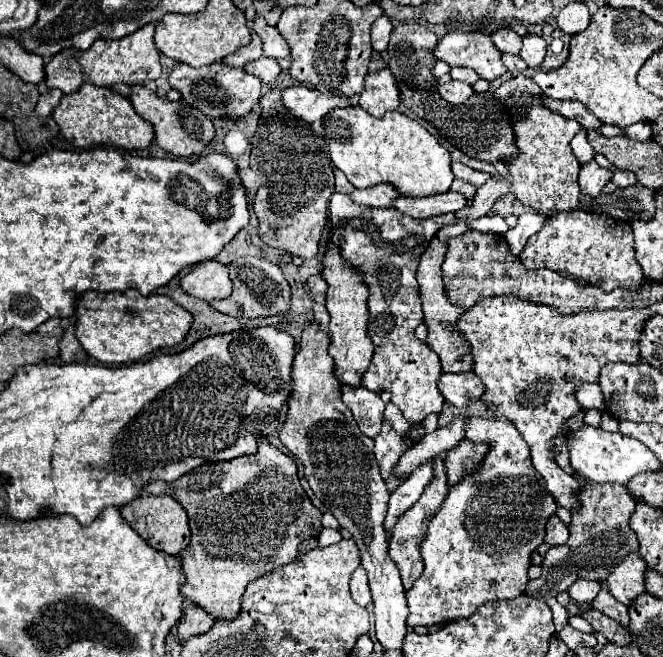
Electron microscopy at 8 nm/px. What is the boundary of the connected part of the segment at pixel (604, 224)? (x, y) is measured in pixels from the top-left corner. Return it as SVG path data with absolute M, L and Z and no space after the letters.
M584 210L550 216L542 230L530 236L520 254L520 262L528 270L548 268L584 280L586 284L598 286L604 292L612 292L614 288L638 290L644 276L634 256L634 238L630 224L606 214L592 214Z

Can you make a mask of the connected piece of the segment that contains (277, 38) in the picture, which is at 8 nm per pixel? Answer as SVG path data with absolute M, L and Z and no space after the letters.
M256 16L254 22L252 22L252 28L260 36L260 40L262 40L264 56L270 56L270 58L286 58L290 54L286 40L280 36L280 32L276 28L268 26L264 22L264 18Z

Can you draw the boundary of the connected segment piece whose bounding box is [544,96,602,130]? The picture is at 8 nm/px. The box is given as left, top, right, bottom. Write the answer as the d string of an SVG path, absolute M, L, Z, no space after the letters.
M544 96L544 104L554 110L554 112L560 112L562 116L566 118L574 118L582 124L582 128L586 130L598 130L602 126L600 118L596 118L596 114L592 114L584 104L580 102L560 102L560 100L552 100L552 98L546 98Z

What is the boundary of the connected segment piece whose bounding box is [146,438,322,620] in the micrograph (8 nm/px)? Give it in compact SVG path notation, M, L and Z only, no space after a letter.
M266 438L258 442L256 456L250 454L236 460L202 464L200 468L180 476L176 482L150 482L146 486L146 492L154 496L172 496L188 512L192 540L186 550L180 552L182 568L186 572L186 584L182 586L182 594L198 606L204 606L204 610L214 618L236 618L248 582L272 572L278 566L294 562L300 542L316 538L322 532L322 512L310 502L306 492L302 490L296 462L290 456L282 454Z

